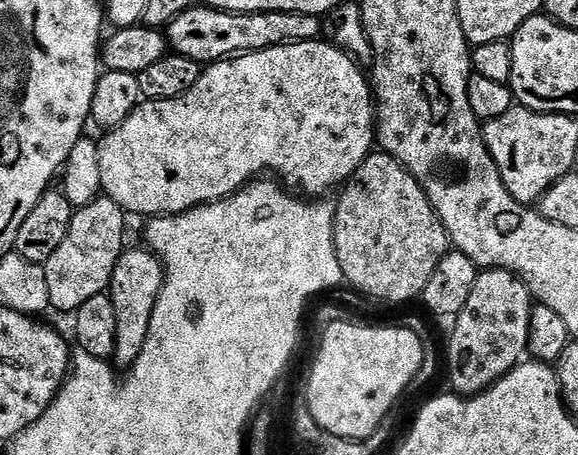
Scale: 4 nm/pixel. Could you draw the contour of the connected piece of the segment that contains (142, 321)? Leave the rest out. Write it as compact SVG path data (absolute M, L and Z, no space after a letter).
M147 247L125 248L124 254L118 259L118 267L114 267L110 286L114 319L116 320L114 361L117 366L131 367L138 359L148 338L154 303L163 289L164 267L160 264L159 257Z

